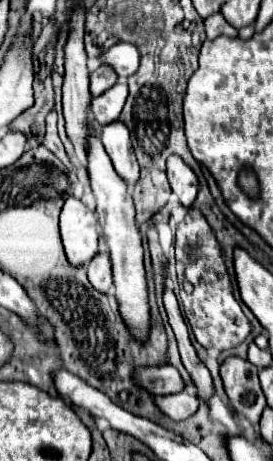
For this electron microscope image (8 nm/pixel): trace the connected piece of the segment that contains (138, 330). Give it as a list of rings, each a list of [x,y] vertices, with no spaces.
[[[99,135],[87,137],[87,173],[91,179],[91,189],[97,203],[97,217],[101,223],[103,233],[107,235],[107,245],[113,263],[113,281],[115,281],[115,295],[119,301],[121,315],[129,327],[129,333],[137,341],[145,341],[149,335],[149,305],[147,305],[147,279],[143,269],[143,247],[141,235],[135,225],[135,205],[127,183],[117,175]]]

